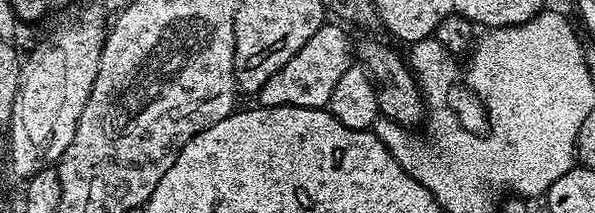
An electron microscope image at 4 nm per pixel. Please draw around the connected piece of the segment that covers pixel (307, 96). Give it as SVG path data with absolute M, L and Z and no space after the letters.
M337 22L322 24L284 66L263 82L255 94L256 103L263 108L325 108L339 78L355 64L354 41L349 41L348 34L340 27L344 28Z

